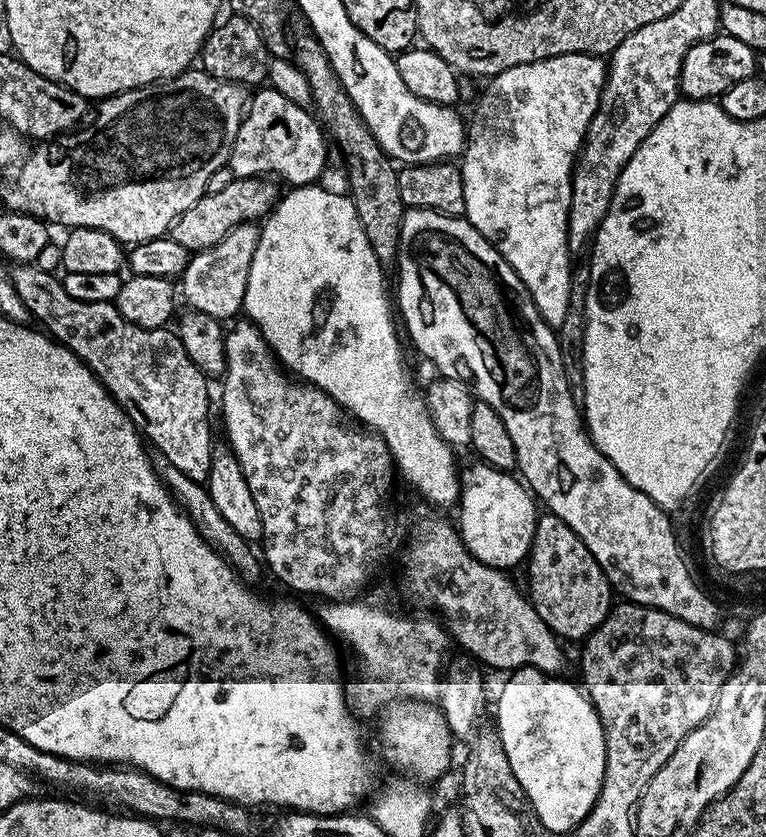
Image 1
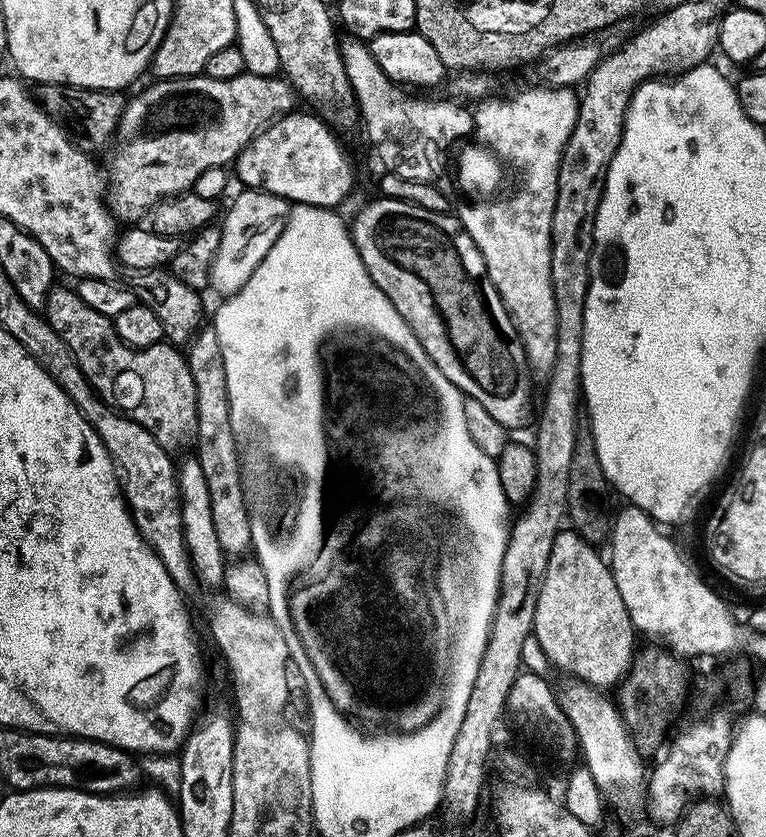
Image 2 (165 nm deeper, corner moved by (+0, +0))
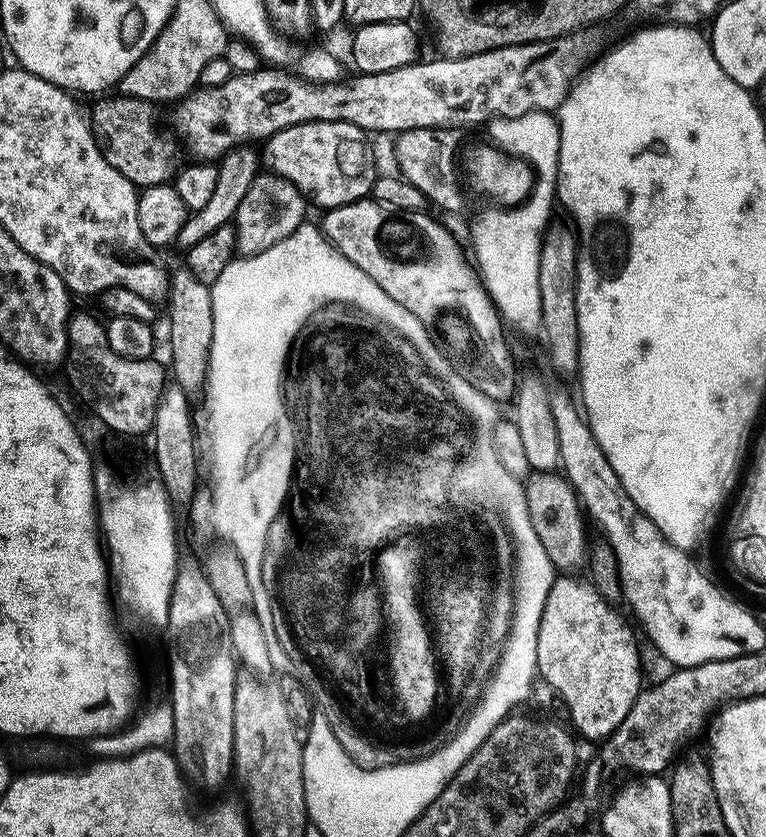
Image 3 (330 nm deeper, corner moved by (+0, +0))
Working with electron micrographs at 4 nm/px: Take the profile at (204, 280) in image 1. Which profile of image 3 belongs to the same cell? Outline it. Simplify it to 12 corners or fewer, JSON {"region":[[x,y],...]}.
{"region":[[261,171],[234,217],[237,249],[277,244],[305,219],[306,197]]}

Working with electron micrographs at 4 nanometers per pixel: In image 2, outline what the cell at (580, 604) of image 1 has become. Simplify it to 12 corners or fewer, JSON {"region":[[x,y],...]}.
{"region":[[557,532],[532,632],[552,666],[609,690],[638,632],[611,567]]}

